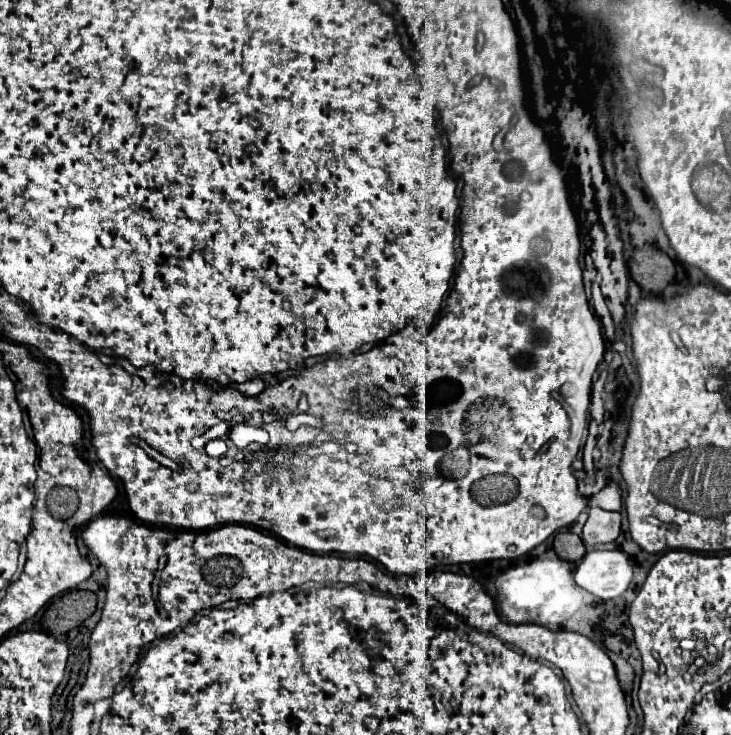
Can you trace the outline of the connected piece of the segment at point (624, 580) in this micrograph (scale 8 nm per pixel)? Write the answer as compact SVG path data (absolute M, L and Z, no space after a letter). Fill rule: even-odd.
M593 550L575 568L575 582L601 600L621 596L631 578L629 556L621 550Z

